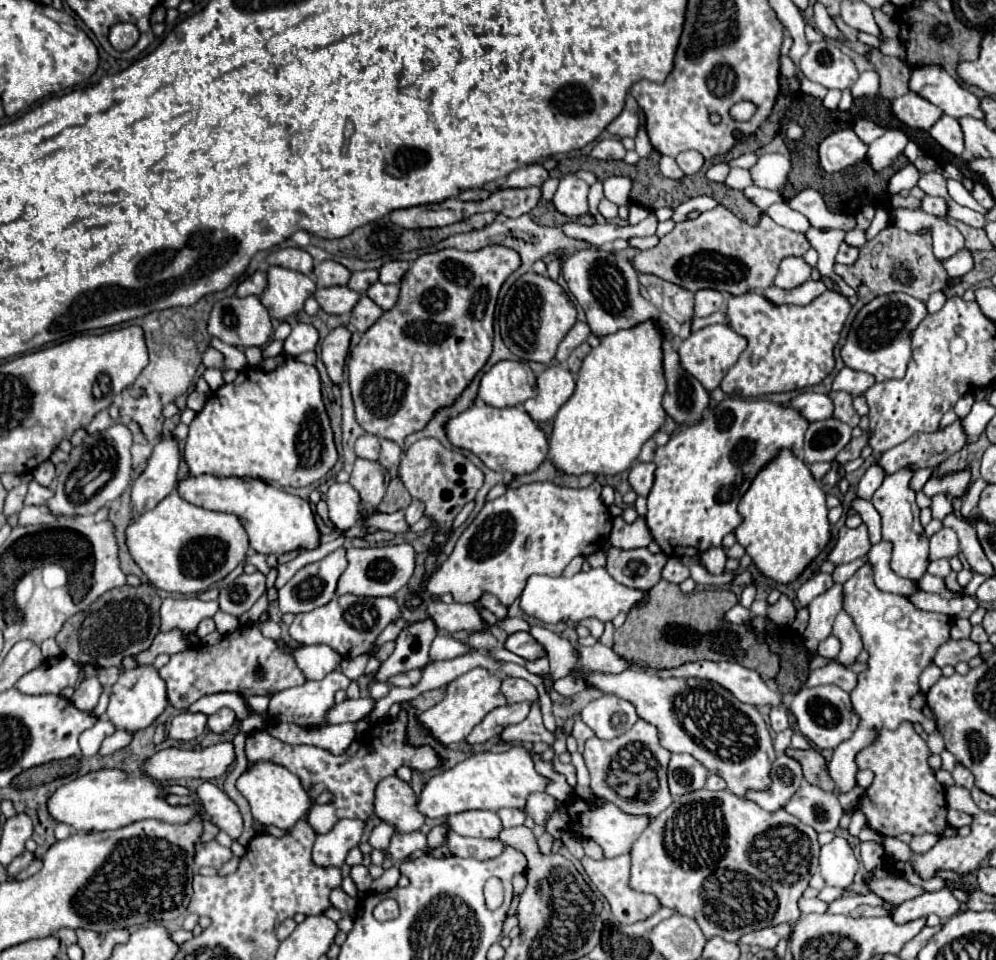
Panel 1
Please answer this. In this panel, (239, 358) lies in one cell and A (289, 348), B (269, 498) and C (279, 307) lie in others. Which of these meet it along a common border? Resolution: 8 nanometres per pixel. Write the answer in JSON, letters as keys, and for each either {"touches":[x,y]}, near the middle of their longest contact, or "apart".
{"A":"apart","B":"apart","C":"apart"}

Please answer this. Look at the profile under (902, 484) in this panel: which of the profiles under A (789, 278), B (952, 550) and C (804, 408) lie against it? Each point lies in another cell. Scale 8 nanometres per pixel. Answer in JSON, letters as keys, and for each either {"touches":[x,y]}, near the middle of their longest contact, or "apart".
{"A":"apart","B":{"touches":[929,550]},"C":"apart"}

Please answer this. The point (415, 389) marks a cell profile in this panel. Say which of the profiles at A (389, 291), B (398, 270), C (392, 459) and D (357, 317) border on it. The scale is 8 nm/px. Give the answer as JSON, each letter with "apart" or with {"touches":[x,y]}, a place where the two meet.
{"A":{"touches":[397,299]},"B":{"touches":[405,273]},"C":{"touches":[392,440]},"D":{"touches":[373,323]}}

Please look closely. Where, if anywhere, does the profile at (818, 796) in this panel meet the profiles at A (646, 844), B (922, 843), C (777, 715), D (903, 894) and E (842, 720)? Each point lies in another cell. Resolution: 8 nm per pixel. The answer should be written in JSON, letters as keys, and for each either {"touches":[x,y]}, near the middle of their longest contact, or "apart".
{"A":{"touches":[800,820]},"B":"apart","C":"apart","D":"apart","E":"apart"}

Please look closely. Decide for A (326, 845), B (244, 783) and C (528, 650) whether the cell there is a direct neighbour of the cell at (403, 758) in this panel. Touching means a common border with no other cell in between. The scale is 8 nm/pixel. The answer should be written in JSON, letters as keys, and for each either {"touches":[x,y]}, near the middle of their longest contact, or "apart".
{"A":{"touches":[342,818]},"B":{"touches":[294,775]},"C":"apart"}

